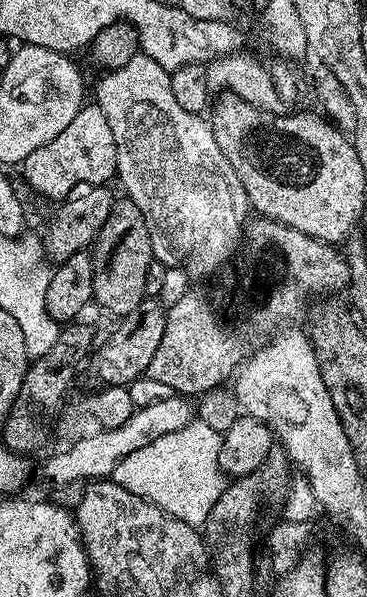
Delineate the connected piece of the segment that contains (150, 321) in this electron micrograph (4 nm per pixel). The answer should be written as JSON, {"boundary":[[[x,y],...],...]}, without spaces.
{"boundary":[[[145,299],[139,308],[129,311],[129,315],[118,318],[115,330],[103,341],[103,346],[90,354],[91,373],[100,382],[100,386],[129,386],[138,377],[144,376],[153,363],[153,354],[161,344],[161,335],[165,335],[167,309],[159,299]]]}

